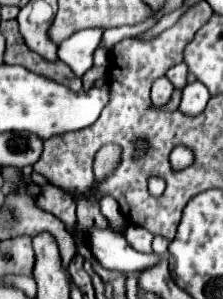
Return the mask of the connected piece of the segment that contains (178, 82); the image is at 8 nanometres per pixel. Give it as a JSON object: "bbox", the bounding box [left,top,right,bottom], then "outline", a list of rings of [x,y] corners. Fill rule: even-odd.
{"bbox":[166,62,188,88],"outline":[[[184,62],[172,66],[168,72],[166,72],[166,78],[176,86],[176,88],[184,88],[186,86],[186,74],[188,74],[188,68]]]}

